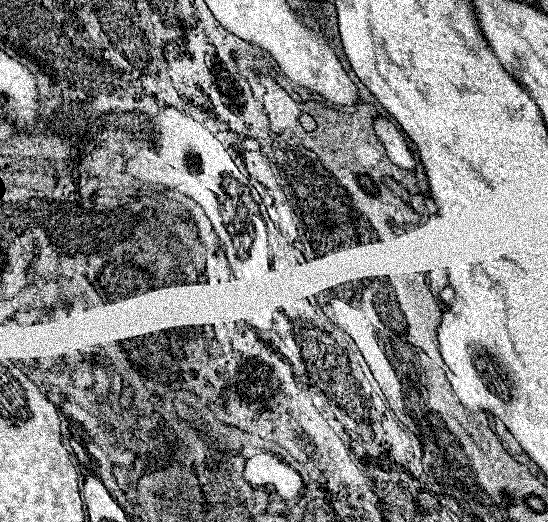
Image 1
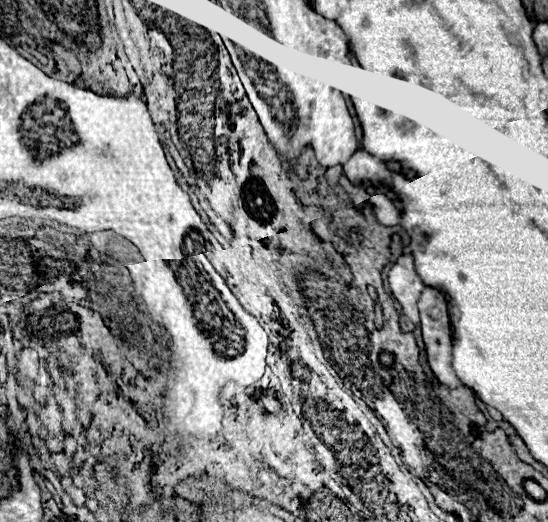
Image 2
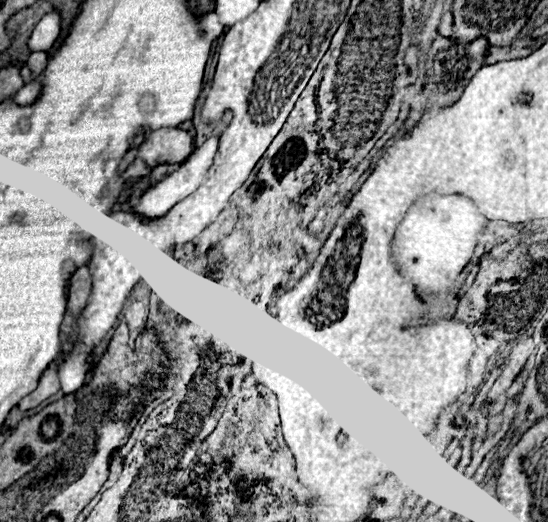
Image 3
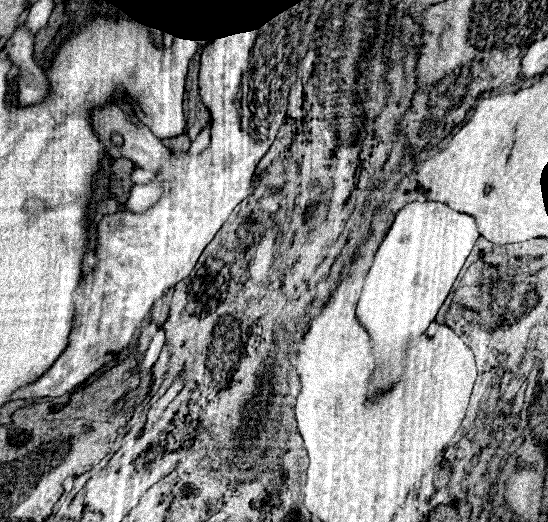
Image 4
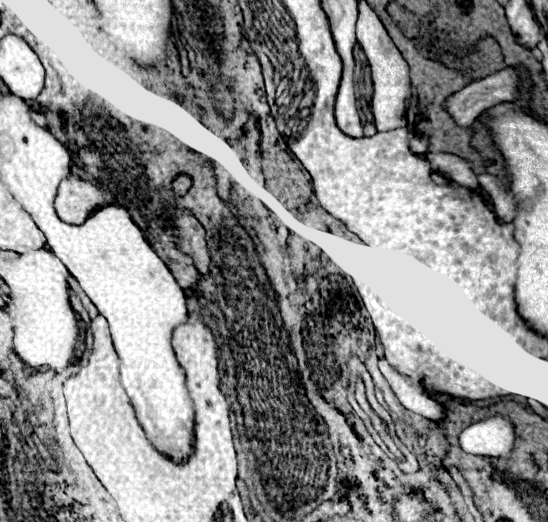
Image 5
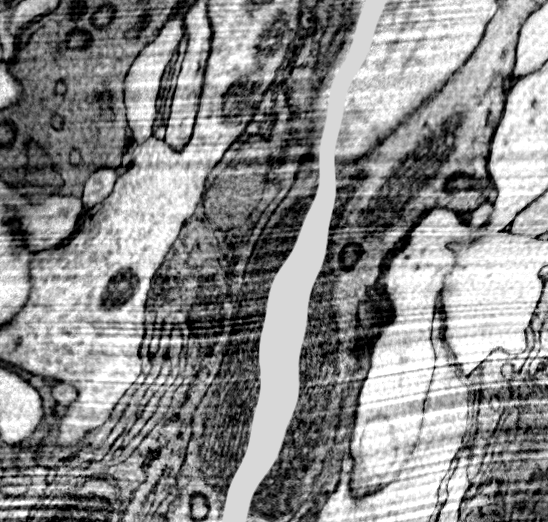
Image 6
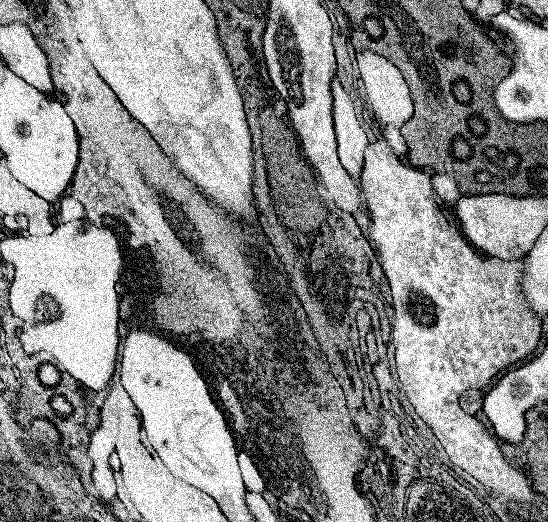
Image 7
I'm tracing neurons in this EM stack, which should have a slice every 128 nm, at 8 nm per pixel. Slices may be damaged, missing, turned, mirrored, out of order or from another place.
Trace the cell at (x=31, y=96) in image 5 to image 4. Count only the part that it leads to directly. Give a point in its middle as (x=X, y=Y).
(x=539, y=55)

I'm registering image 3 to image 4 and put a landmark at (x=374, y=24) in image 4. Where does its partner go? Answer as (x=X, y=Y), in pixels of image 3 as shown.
(x=382, y=20)

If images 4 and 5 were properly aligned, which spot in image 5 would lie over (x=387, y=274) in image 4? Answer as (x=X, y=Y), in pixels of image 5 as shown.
(x=148, y=274)

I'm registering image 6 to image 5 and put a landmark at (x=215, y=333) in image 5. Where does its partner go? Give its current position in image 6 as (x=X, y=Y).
(x=345, y=324)

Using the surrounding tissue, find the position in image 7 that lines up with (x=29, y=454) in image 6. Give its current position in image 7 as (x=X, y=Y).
(x=497, y=463)

